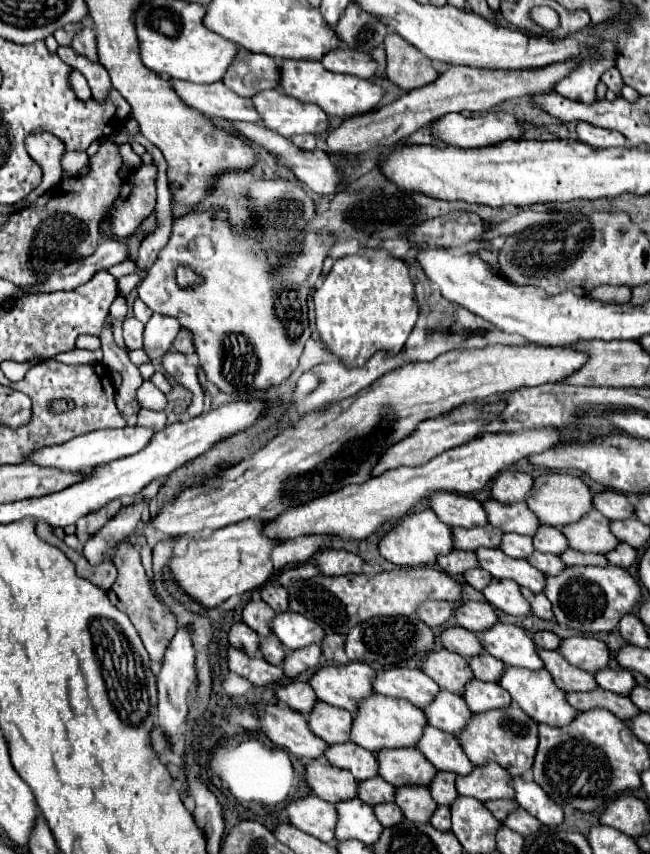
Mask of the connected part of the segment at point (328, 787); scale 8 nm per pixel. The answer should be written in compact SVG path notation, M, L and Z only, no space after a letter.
M318 760L306 764L306 782L318 798L332 804L358 796L358 780L348 770L322 764Z

